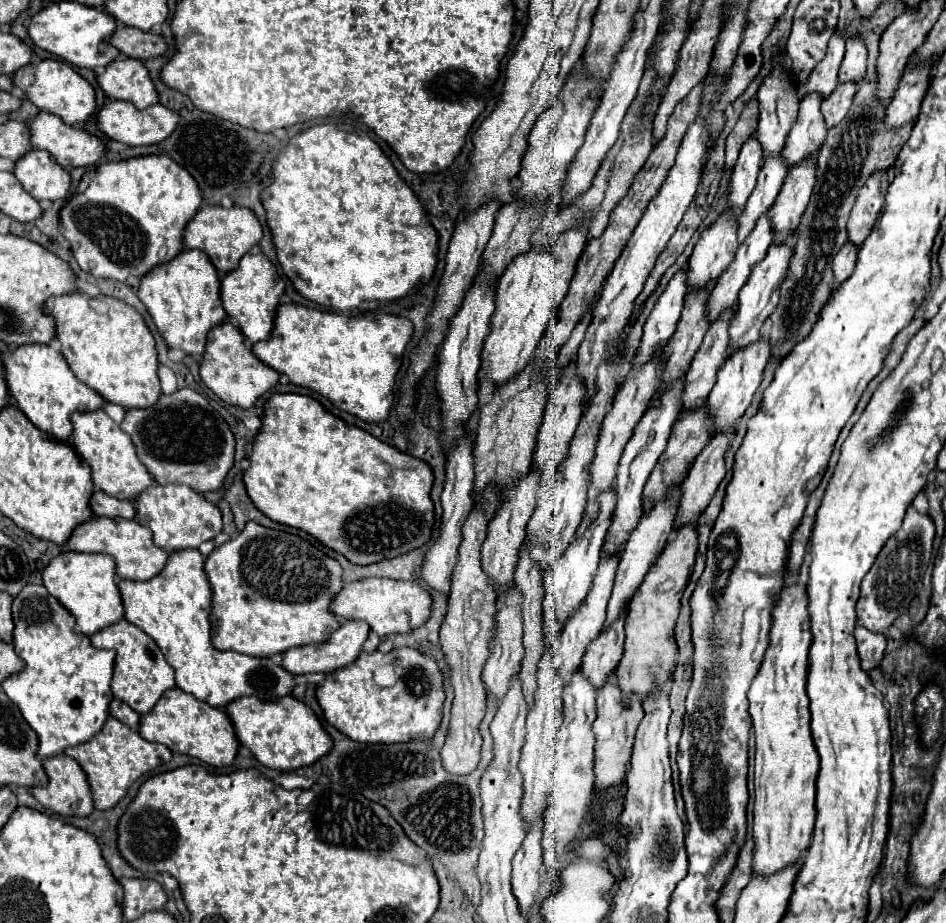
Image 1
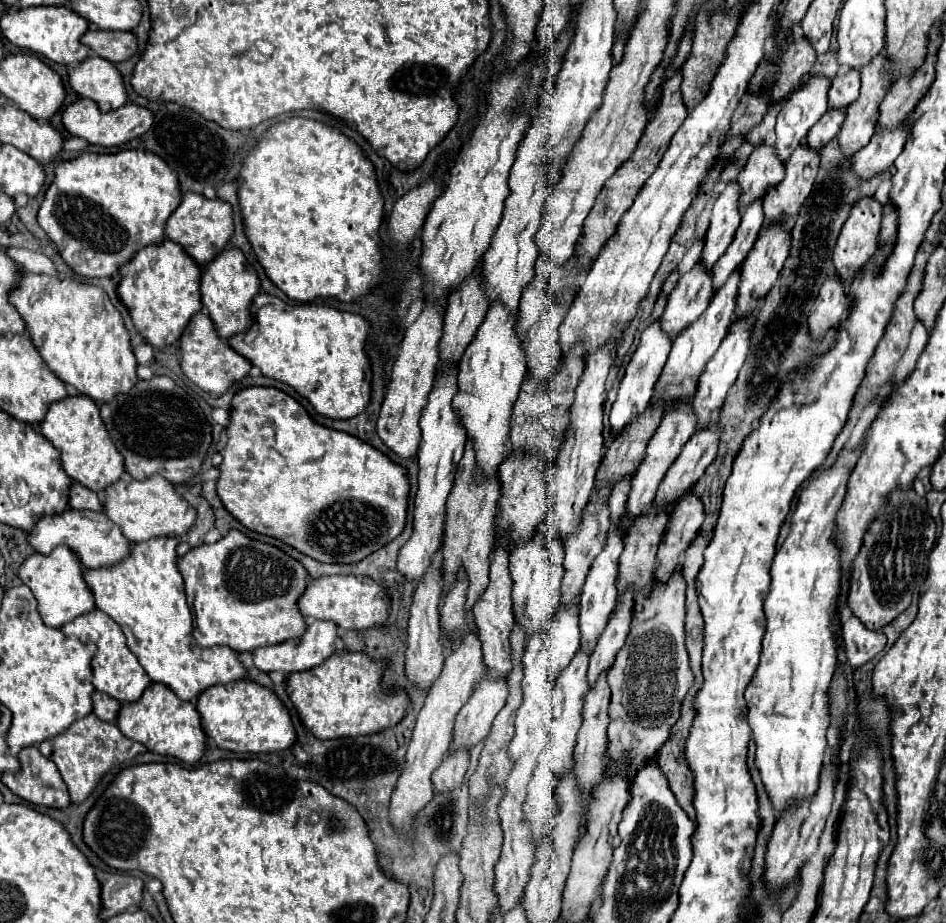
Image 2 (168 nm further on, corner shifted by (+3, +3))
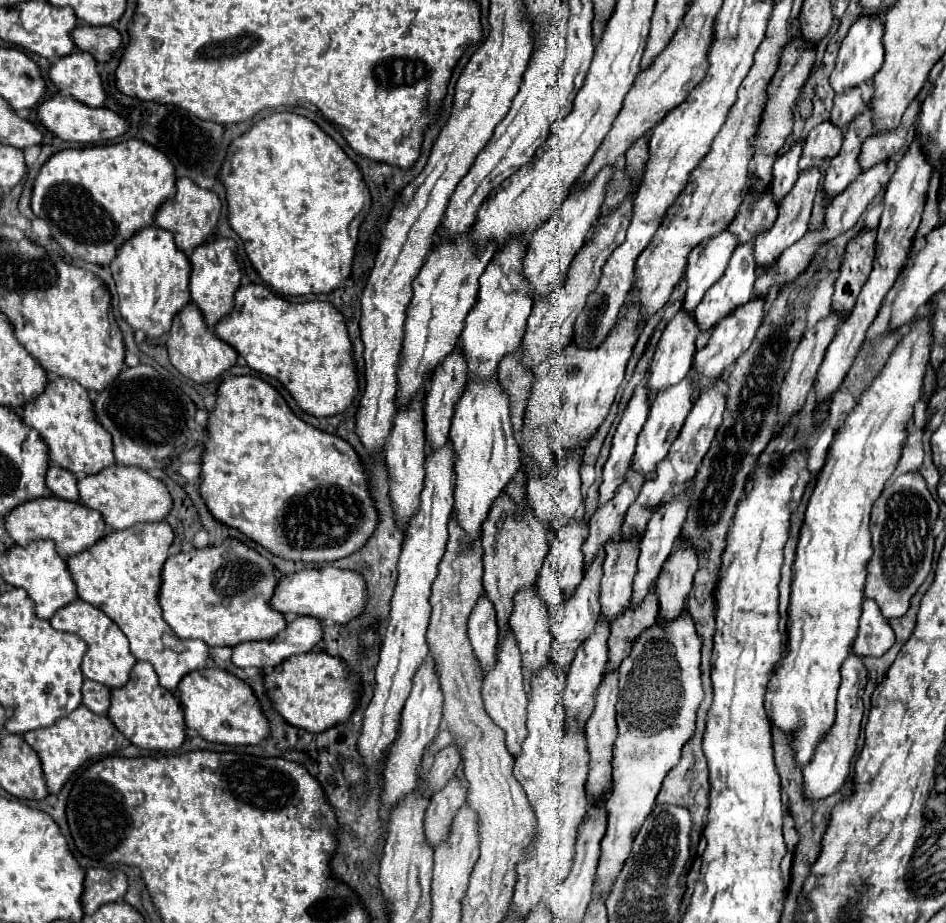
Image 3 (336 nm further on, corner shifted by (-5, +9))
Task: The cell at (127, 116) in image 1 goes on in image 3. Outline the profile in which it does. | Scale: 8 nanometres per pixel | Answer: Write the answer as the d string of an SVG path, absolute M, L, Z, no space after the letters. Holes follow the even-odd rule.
M55 95L49 97L39 105L37 111L39 121L53 131L57 137L63 141L73 141L73 143L99 143L99 141L109 141L115 137L121 137L123 133L129 131L129 119L123 115L111 111L111 109L97 109L97 107L87 107L85 103L79 103L71 95Z

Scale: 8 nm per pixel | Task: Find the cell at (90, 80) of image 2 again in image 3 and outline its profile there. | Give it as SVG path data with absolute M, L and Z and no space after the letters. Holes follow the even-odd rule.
M79 49L53 63L49 79L59 87L61 93L71 93L89 107L103 107L107 101L97 61L93 55L87 55Z

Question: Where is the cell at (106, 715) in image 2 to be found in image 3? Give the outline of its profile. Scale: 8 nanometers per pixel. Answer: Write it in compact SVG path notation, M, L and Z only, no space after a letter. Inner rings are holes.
M85 679L83 705L89 707L97 715L107 715L107 711L111 707L111 689L101 683L91 683L91 679Z

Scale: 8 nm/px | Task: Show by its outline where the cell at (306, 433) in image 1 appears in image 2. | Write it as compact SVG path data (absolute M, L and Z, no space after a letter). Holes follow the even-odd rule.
M245 387L239 393L235 393L233 401L231 401L231 417L229 417L229 425L225 427L227 431L227 443L221 449L221 465L219 465L219 479L217 479L217 495L223 503L223 507L241 523L245 525L249 531L261 533L261 535L269 535L275 537L279 541L283 541L285 545L297 549L303 555L309 555L315 561L321 563L353 563L353 561L361 561L363 557L371 555L375 549L381 549L385 543L389 543L391 539L395 539L405 525L405 515L407 515L407 495L409 495L409 481L407 481L407 473L401 465L389 461L383 453L379 453L377 449L373 449L371 445L355 439L353 435L347 435L343 431L335 431L335 429L327 429L317 425L307 411L287 393L275 389L275 387Z

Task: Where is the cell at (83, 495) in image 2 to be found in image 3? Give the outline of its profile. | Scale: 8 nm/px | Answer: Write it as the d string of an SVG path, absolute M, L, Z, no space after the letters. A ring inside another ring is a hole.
M51 463L47 471L47 487L53 495L65 499L65 501L79 501L79 489L77 489L77 477L71 475L71 471L65 471L57 463Z

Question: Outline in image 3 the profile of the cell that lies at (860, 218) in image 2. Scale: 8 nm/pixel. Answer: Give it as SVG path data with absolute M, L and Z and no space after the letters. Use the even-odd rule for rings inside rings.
M867 229L855 235L845 247L833 293L833 307L835 311L843 311L843 317L851 313L861 287L869 279L875 257L875 239L877 229Z

